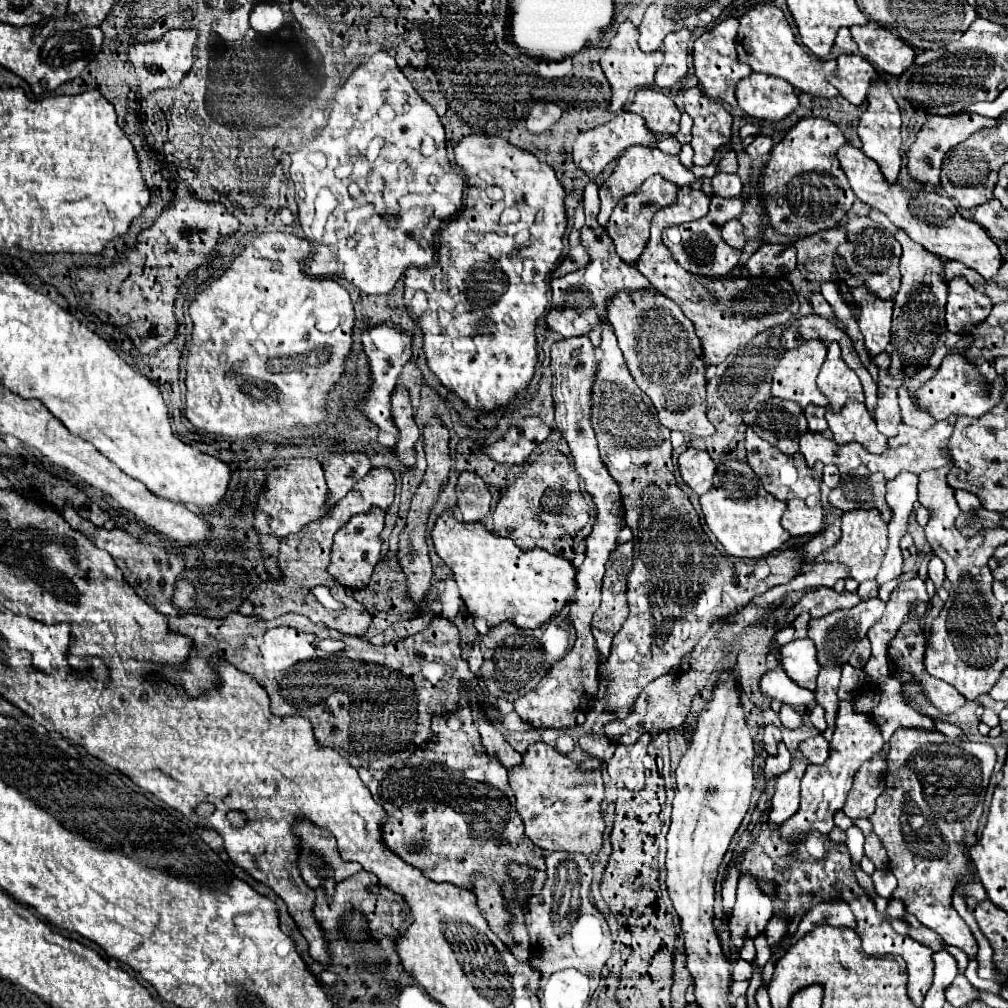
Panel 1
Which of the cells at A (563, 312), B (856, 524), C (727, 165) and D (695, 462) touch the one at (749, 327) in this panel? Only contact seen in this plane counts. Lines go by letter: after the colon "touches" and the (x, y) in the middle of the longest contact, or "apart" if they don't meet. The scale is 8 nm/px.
A: touches (643, 275)
B: apart
C: apart
D: apart

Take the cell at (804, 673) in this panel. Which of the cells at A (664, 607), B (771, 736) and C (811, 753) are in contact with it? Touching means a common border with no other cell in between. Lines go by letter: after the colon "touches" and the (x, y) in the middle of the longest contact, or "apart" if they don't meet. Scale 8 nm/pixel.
A: apart
B: apart
C: apart

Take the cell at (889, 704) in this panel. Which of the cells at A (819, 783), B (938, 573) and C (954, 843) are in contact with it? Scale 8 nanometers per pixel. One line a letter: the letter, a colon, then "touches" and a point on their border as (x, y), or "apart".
A: touches (877, 727)
B: apart
C: touches (909, 727)

